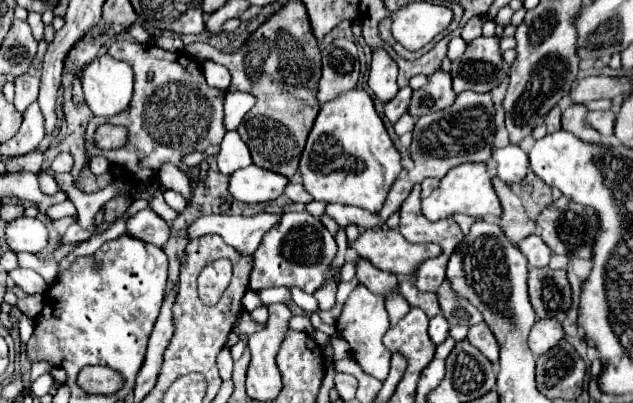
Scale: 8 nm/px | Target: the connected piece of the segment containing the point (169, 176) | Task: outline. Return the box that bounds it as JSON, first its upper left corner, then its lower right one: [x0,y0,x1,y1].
[156,164,192,202]

